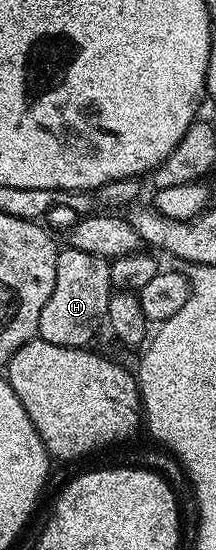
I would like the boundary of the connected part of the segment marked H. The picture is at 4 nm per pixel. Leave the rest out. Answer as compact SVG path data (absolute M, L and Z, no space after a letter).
M71 248L61 249L56 256L54 292L50 292L50 300L46 300L42 316L38 316L38 337L59 346L87 347L100 326L102 330L105 325L108 301L113 292L109 259L90 256L90 252L78 252Z

